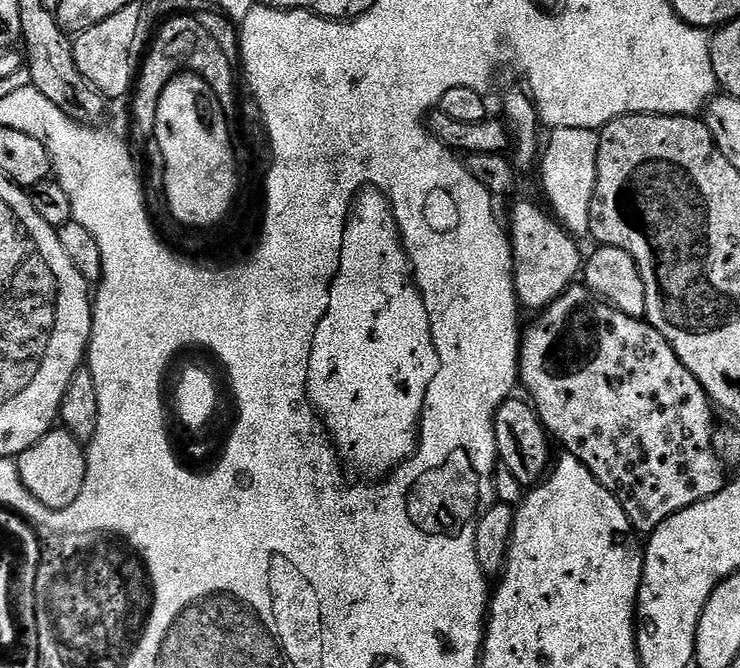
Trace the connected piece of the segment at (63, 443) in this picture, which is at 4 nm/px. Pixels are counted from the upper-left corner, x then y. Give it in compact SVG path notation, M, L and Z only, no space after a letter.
M63 426L53 427L52 431L42 437L30 450L15 457L16 469L30 494L42 502L50 510L66 510L66 506L74 506L78 502L78 494L82 494L82 486L86 482L86 466L88 453L85 445L74 434L70 434Z

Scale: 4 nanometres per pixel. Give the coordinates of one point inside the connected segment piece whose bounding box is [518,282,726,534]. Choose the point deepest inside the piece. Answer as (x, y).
(609, 388)

